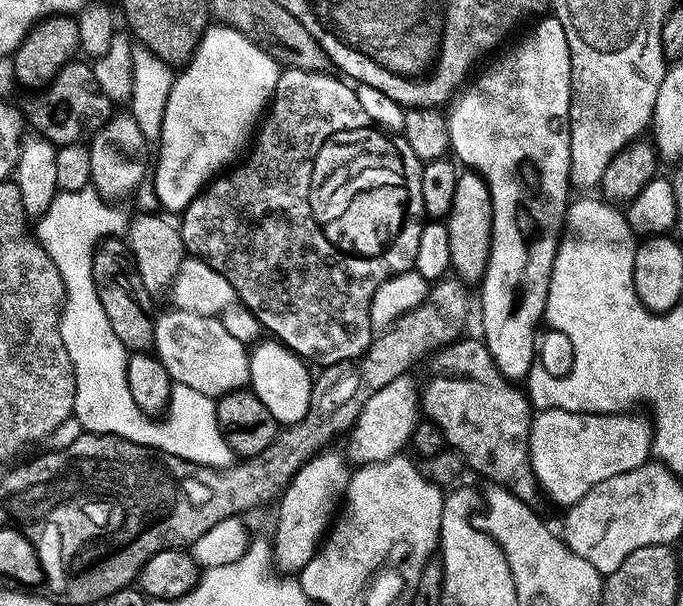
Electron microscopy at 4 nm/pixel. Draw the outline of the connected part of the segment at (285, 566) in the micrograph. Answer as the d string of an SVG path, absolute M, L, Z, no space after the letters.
M325 450L311 456L298 474L279 493L276 508L276 533L270 536L275 567L284 574L296 574L305 568L320 550L322 541L348 491L350 461L343 451Z

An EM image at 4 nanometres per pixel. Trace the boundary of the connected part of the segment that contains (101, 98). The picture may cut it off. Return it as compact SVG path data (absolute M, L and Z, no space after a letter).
M80 58L62 66L62 70L58 70L47 88L25 96L28 97L18 104L23 119L29 125L32 123L39 135L57 146L77 143L84 128L101 128L114 115L114 102L109 96L102 94L102 86L98 86L98 78L94 78L92 64Z

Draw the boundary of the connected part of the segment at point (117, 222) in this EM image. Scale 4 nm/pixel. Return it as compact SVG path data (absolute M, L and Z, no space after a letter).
M92 187L80 191L60 192L52 200L50 206L37 219L34 234L46 250L51 261L57 266L62 276L64 288L64 307L60 314L60 333L71 364L75 370L75 410L73 417L80 422L83 431L102 433L104 435L126 438L131 445L146 445L156 451L165 452L171 456L180 456L194 464L205 464L207 468L227 468L233 463L232 447L224 440L216 421L216 403L213 397L193 390L190 386L174 382L171 397L164 415L159 419L145 415L144 411L131 397L128 379L126 378L126 362L130 352L123 346L110 326L109 318L98 299L93 280L93 254L103 239L123 235L130 223L129 213L122 206L110 203Z

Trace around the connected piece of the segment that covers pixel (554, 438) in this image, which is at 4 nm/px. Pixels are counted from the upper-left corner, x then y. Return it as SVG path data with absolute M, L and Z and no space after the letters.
M546 408L537 411L532 417L532 429L528 435L528 453L530 454L530 462L532 463L532 473L536 475L536 482L541 493L544 492L556 504L564 504L563 506L571 506L576 504L582 498L582 494L586 494L594 486L598 486L598 482L606 482L606 478L614 478L614 474L626 474L630 470L634 470L638 466L649 463L652 453L652 435L653 421L647 415L632 416L631 411L627 412L567 412L566 410L558 410L557 408Z

